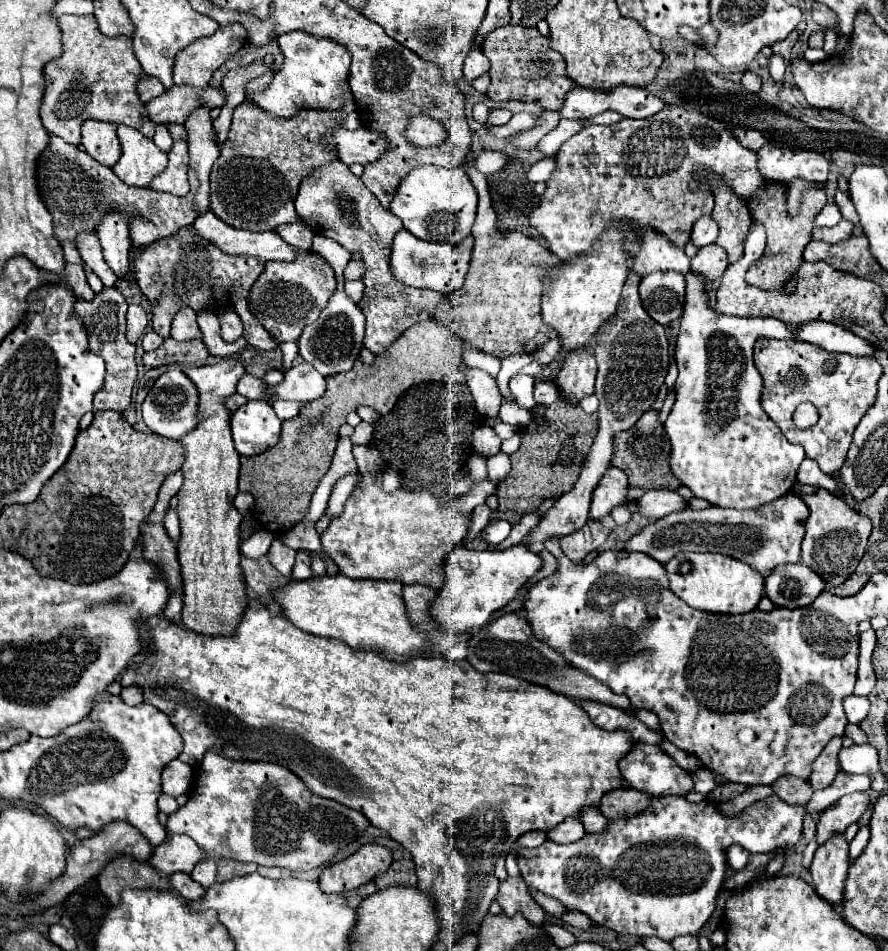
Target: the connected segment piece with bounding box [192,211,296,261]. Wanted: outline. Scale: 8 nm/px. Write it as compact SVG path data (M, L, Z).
M204 211L192 223L192 233L214 243L220 251L240 257L258 257L262 261L292 261L296 251L278 233L252 233L226 225L212 211Z

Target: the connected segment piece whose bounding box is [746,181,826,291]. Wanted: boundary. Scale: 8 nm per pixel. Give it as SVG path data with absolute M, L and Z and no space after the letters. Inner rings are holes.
M766 181L764 185L760 185L756 189L754 195L750 195L746 199L746 207L750 211L752 225L754 223L764 225L766 235L768 235L764 255L756 263L752 263L750 269L746 271L746 283L754 285L758 289L768 289L768 291L782 289L786 285L788 277L800 267L800 263L804 261L804 257L802 257L804 247L812 241L814 217L824 207L826 193L822 189L808 189L808 191L804 191L802 193L802 201L800 201L800 209L798 209L798 213L794 217L788 215L786 201L788 201L788 187L784 187L782 183L774 183L774 181Z

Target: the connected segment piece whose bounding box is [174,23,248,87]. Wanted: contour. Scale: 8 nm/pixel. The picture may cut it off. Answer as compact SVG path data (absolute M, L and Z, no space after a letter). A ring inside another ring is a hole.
M232 23L232 25L226 25L226 27L218 27L216 33L208 35L208 37L200 37L198 41L194 41L192 45L188 45L186 49L182 49L176 55L176 61L174 61L174 83L176 85L192 85L192 87L204 87L204 85L208 85L212 73L232 53L236 53L246 43L248 43L248 33L246 33L246 29L244 29L242 23Z

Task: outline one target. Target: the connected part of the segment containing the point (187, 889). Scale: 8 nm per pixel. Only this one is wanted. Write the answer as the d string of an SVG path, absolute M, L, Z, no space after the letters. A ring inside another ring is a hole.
M174 873L174 875L170 875L170 877L168 877L168 881L170 881L172 889L174 889L178 895L182 895L184 899L188 899L188 901L200 899L200 897L206 893L206 889L204 889L202 885L196 885L196 881L192 881L192 877L190 877L188 873Z

